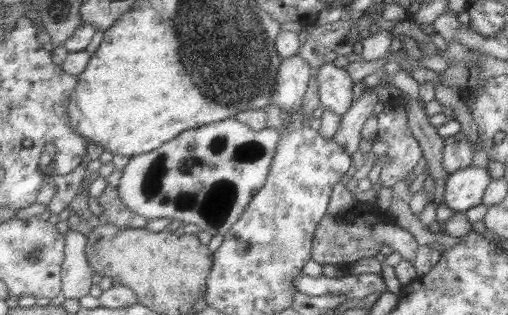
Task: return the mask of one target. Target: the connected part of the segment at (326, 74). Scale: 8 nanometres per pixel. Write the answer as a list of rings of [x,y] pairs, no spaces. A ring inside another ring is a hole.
[[[323,63],[319,68],[319,90],[322,106],[331,109],[337,116],[344,115],[352,106],[353,80],[347,70],[338,68],[333,63]]]

